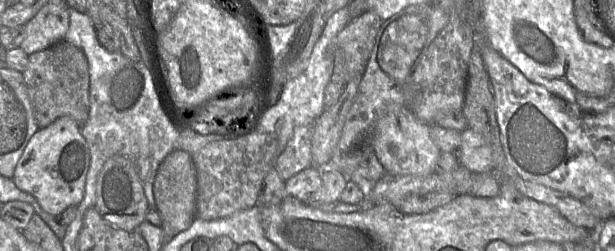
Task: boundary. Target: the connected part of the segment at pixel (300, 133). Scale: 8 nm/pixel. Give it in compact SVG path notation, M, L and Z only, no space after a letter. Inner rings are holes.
M299 125L284 150L279 155L275 169L282 180L287 181L303 169L312 165L311 139L313 125Z

